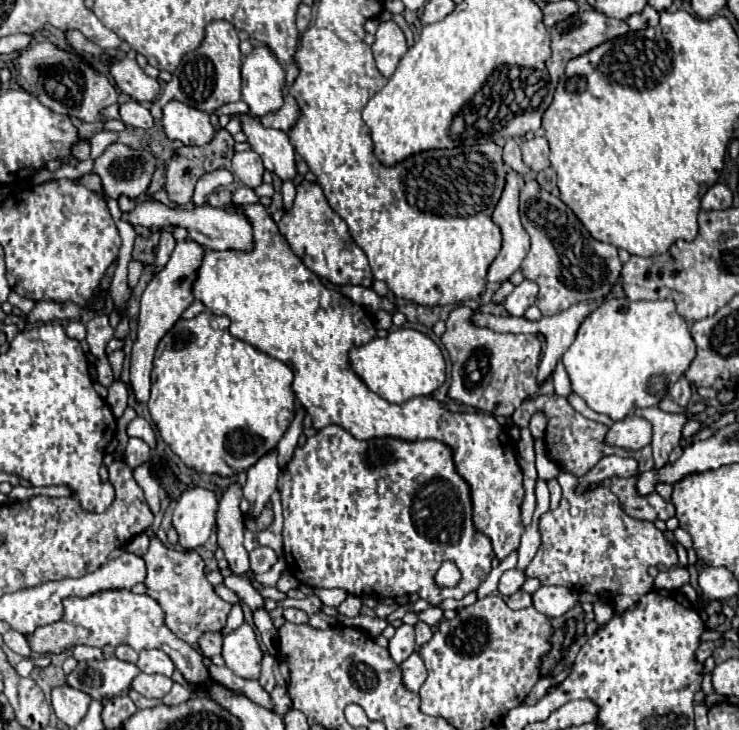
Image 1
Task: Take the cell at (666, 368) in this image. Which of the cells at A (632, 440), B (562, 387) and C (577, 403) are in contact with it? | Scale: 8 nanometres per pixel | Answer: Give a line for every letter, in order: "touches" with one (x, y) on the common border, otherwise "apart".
A: touches (623, 417)
B: touches (567, 375)
C: touches (590, 407)

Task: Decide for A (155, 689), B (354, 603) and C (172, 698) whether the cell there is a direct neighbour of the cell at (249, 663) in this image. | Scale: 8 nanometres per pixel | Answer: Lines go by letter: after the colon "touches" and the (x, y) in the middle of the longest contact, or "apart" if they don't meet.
A: apart
B: apart
C: apart

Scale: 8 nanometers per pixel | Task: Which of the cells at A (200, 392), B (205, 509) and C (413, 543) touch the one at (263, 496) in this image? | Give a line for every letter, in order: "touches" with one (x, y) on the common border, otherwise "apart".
A: touches (260, 457)
B: apart
C: touches (277, 478)

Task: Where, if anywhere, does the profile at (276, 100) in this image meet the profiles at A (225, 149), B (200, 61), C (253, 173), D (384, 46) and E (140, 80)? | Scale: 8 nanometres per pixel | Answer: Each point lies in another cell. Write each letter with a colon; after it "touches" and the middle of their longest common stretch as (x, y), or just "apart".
A: apart
B: touches (240, 78)
C: apart
D: apart
E: apart

